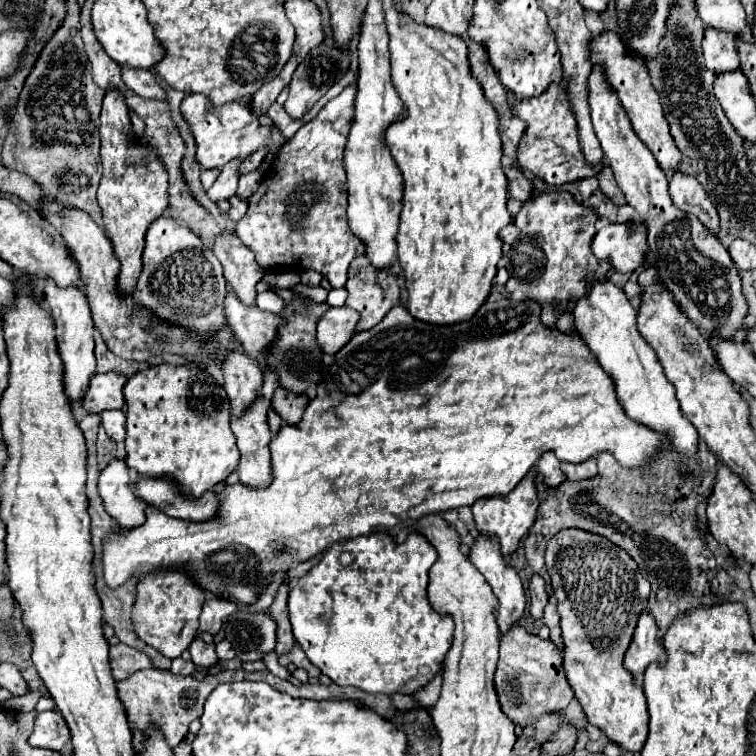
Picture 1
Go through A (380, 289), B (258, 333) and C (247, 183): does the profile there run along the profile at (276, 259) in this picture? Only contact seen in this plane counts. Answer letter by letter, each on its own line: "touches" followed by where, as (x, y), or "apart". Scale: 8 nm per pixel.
A: touches (349, 266)
B: apart
C: touches (256, 189)

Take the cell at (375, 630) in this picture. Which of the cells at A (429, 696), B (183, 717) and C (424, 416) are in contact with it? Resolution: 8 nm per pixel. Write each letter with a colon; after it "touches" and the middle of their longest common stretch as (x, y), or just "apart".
A: touches (426, 685)
B: touches (339, 685)
C: touches (348, 539)

